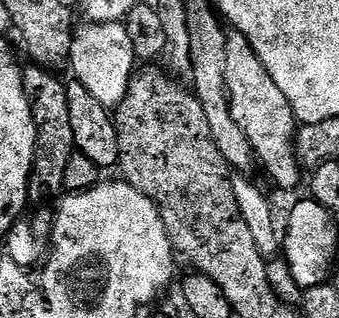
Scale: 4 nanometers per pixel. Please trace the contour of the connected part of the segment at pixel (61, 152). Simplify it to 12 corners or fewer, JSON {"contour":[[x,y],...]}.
{"contour":[[23,68],[37,129],[29,179],[33,204],[64,189],[75,153],[65,82]]}

